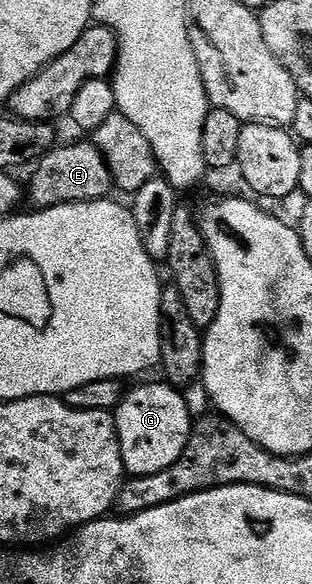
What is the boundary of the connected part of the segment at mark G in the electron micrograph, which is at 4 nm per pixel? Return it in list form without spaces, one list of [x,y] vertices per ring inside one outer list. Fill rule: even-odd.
[[[166,381],[143,383],[126,392],[115,408],[115,428],[121,445],[123,470],[128,476],[152,475],[169,469],[185,453],[193,430],[186,394]]]

